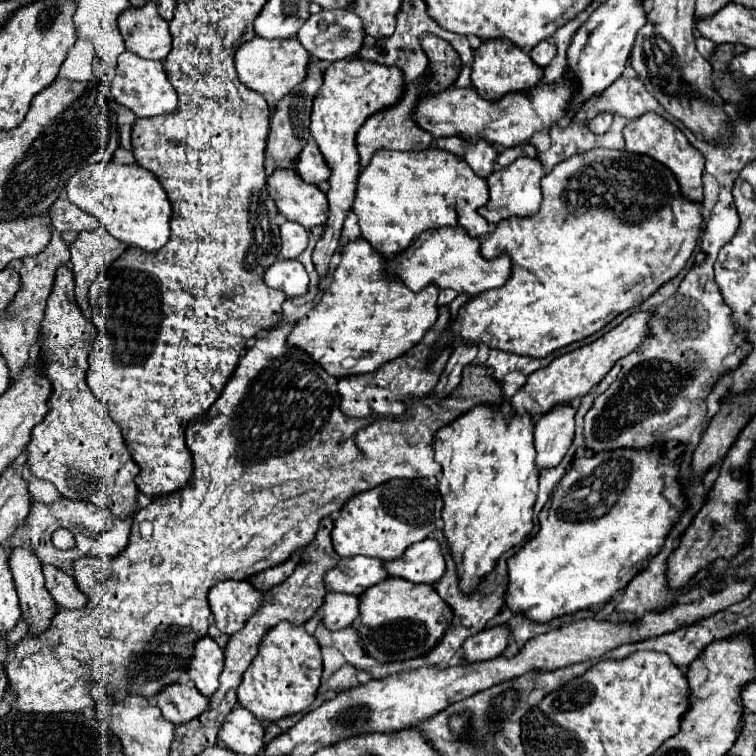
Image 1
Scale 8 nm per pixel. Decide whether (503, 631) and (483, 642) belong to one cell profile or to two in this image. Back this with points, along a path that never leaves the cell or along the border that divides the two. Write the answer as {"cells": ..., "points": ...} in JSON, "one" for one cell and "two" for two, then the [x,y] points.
{"cells":"one","points":[[488,635]]}

